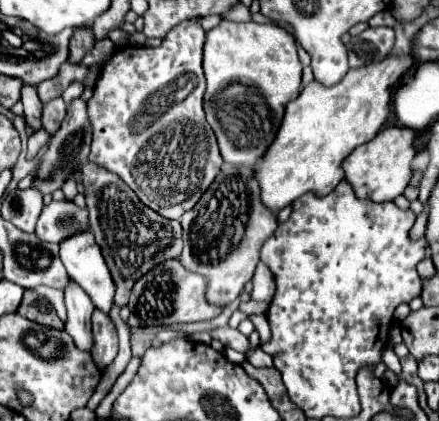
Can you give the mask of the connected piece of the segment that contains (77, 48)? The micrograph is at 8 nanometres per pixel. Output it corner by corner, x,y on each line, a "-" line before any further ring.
74,31
72,39
70,39
70,57
68,57
68,61
80,63
84,59
84,55
92,47
94,47
94,35
92,35
92,31

